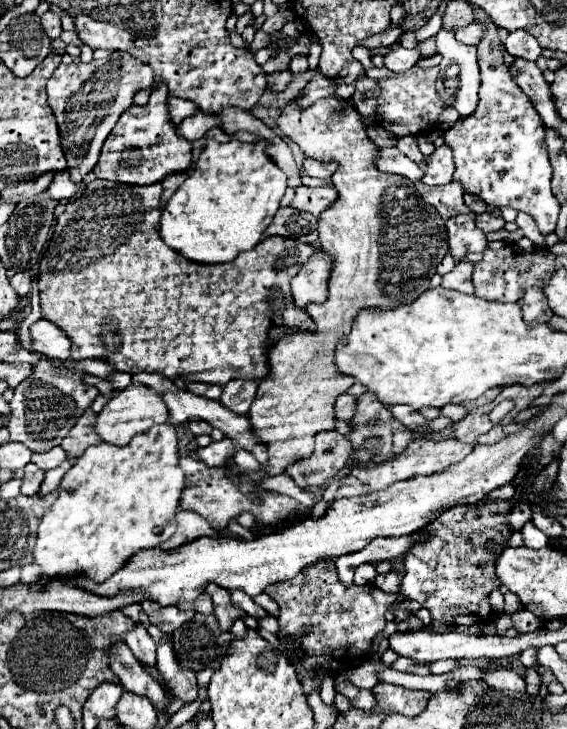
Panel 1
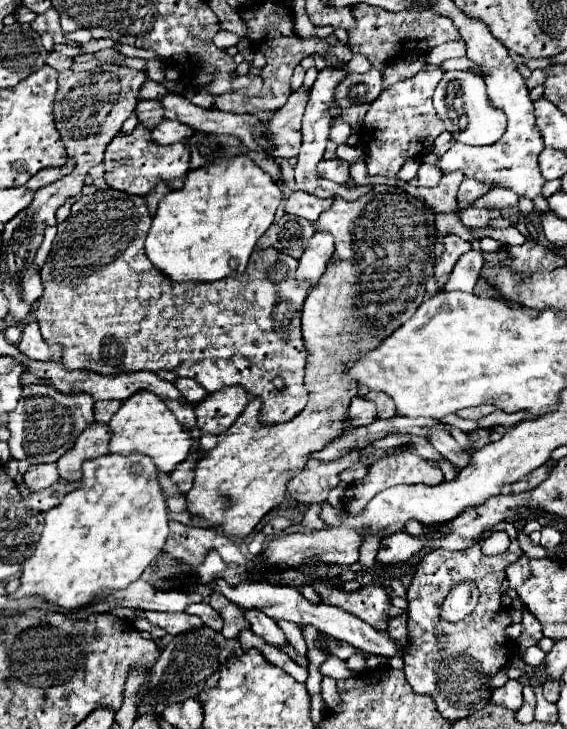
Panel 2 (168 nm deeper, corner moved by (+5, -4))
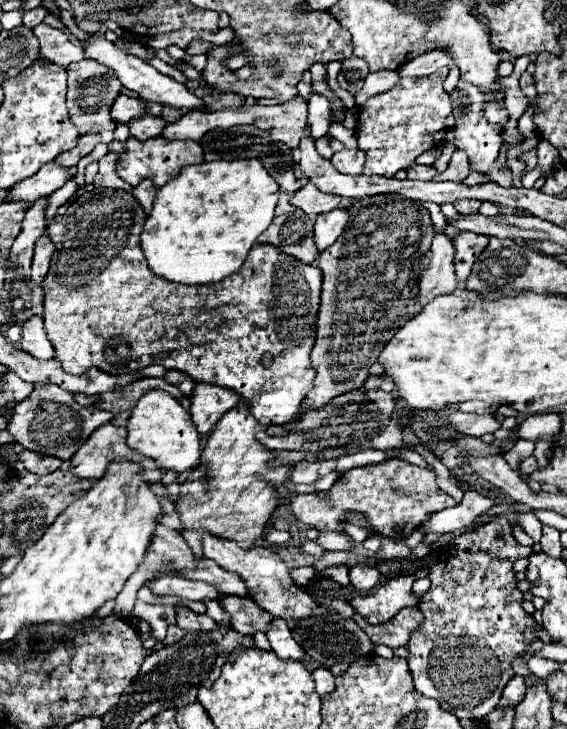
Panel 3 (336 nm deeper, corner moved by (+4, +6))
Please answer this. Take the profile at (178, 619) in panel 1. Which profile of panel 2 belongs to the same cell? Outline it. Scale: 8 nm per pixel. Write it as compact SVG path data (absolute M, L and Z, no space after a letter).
M144 612L144 618L150 624L160 626L168 634L174 634L174 636L204 626L204 622L200 618L190 616L190 614L184 614L184 612L180 612L180 614L170 614L170 612Z

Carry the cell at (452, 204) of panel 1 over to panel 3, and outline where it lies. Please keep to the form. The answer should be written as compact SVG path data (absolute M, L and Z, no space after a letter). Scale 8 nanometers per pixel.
M455 150L453 156L451 156L451 162L449 162L449 168L441 174L435 176L435 180L453 180L453 182L463 182L467 178L467 174L471 172L469 168L469 160L465 156L465 152L461 150Z

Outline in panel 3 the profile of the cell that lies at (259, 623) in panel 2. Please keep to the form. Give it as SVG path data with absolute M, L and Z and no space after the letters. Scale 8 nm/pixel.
M273 618L271 624L269 624L269 630L267 630L267 638L271 642L271 648L273 652L279 656L279 658L289 658L289 660L301 660L303 658L303 648L295 642L295 638L291 636L291 630L287 626L285 620L281 618Z

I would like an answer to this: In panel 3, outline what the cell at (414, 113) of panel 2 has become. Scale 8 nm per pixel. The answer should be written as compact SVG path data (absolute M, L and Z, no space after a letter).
M439 68L435 73L421 78L401 78L391 90L369 98L359 108L357 142L367 160L363 174L395 176L401 168L415 162L419 154L435 148L445 138L445 118L451 114L449 94L443 88L449 68Z

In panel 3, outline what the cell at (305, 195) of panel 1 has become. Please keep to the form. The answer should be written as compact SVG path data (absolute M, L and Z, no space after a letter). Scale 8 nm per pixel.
M307 182L301 190L297 190L291 198L291 204L301 208L305 214L323 214L329 212L333 208L345 206L347 200L341 196L333 196L333 194L325 194L321 190L317 190L311 182Z

